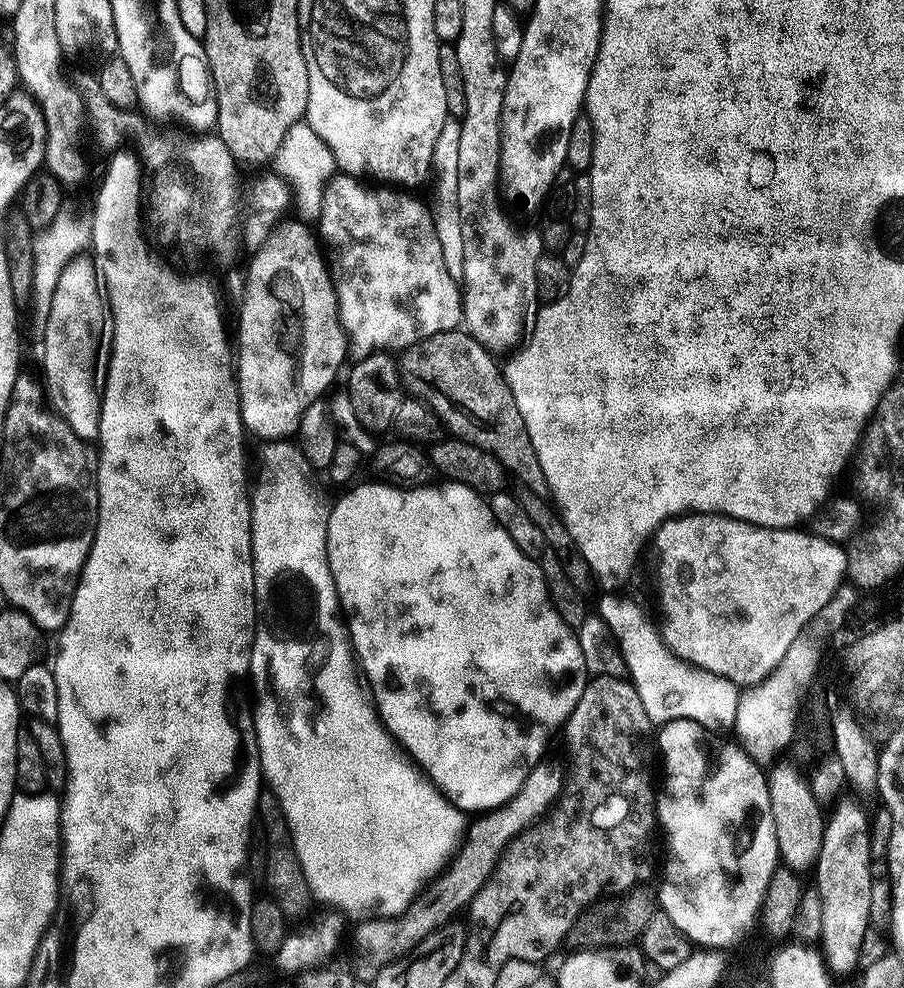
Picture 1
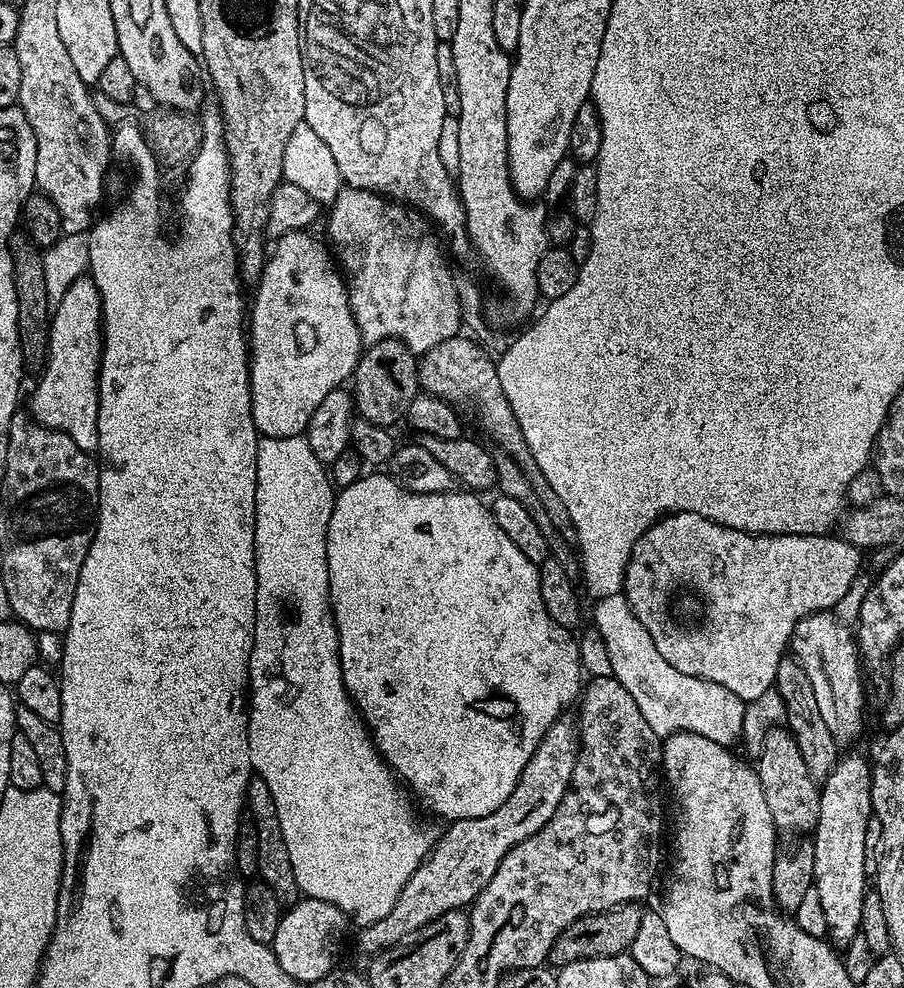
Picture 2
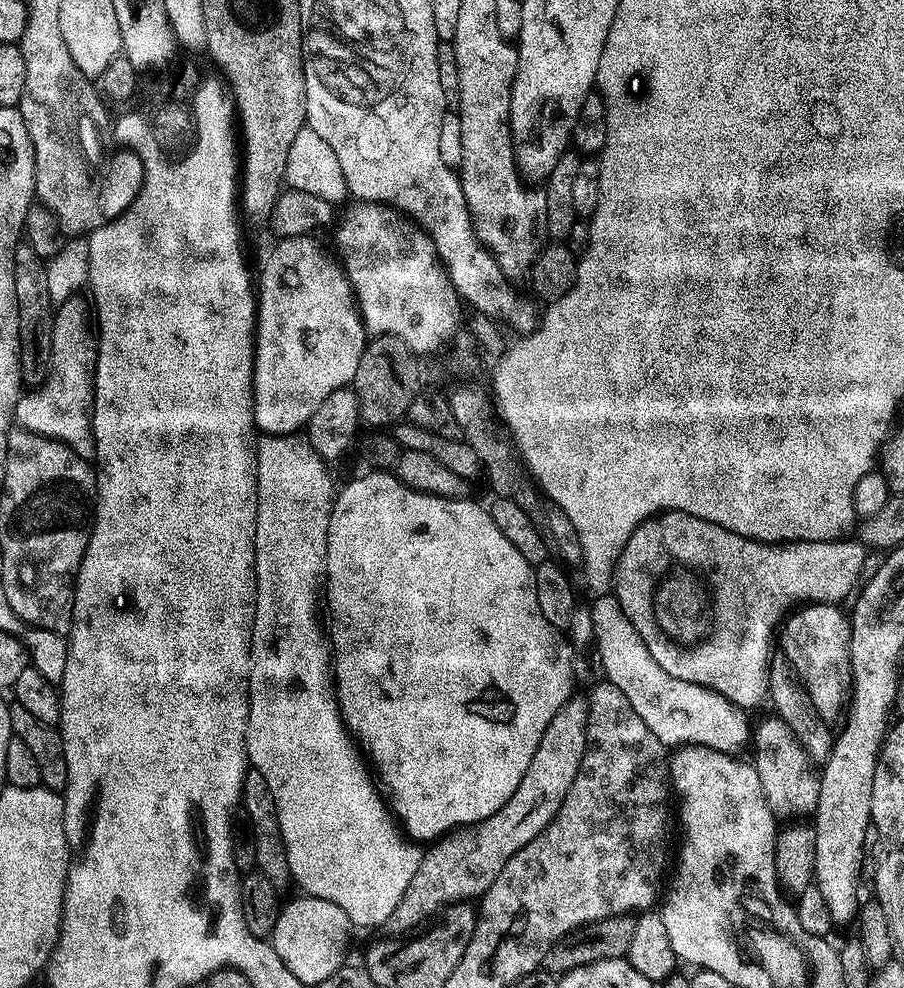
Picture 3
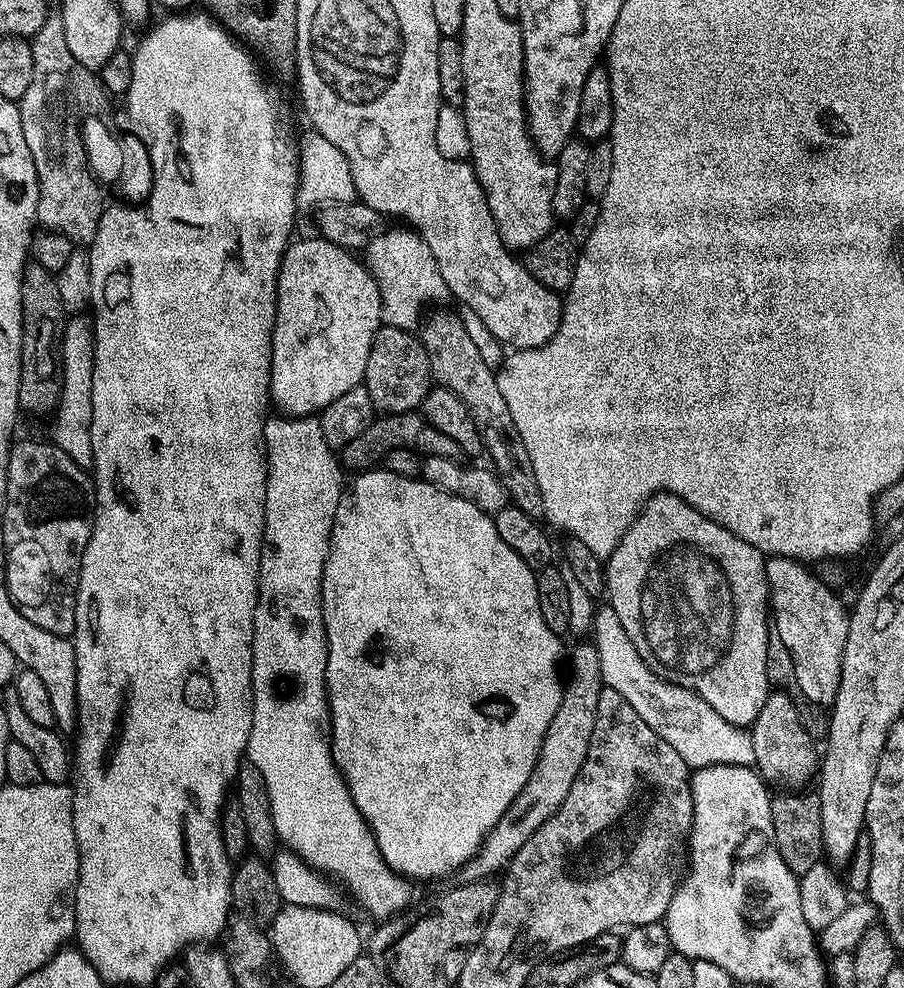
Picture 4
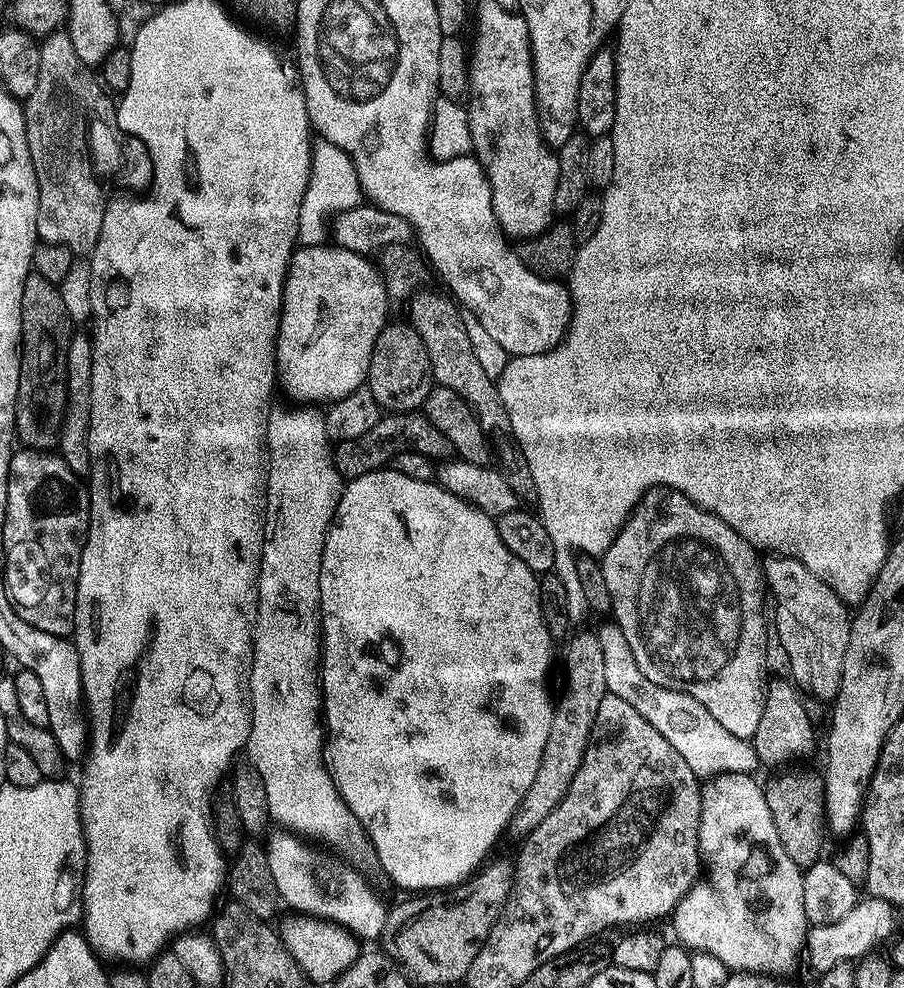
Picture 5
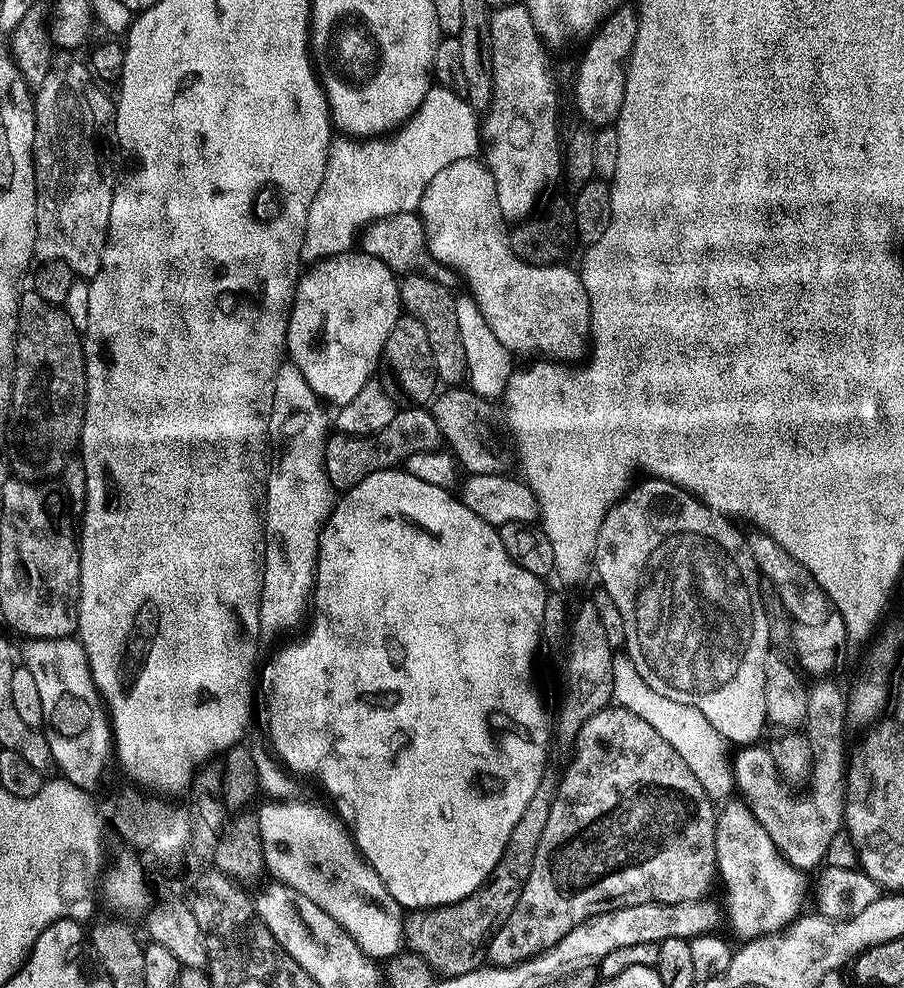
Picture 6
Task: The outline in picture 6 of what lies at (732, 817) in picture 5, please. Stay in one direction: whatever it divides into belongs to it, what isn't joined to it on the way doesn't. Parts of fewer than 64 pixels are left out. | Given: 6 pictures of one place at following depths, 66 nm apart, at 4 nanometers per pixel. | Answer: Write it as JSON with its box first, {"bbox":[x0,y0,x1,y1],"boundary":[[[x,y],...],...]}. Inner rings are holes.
{"bbox":[714,803,805,941],"boundary":[[[746,803],[728,804],[719,809],[714,846],[718,880],[724,883],[728,924],[741,936],[741,941],[782,932],[801,915],[805,873],[784,859]]]}

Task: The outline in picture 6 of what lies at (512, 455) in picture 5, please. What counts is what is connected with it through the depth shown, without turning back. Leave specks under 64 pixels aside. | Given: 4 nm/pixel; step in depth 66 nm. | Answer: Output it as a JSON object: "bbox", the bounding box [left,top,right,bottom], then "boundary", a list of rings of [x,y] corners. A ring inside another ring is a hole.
{"bbox":[399,274,468,386],"boundary":[[[415,274],[405,275],[399,281],[399,286],[403,311],[409,316],[416,316],[430,338],[430,350],[434,350],[437,377],[448,386],[463,381],[468,376],[468,362],[466,350],[462,346],[462,334],[458,330],[457,293],[453,289],[442,286],[442,282],[436,282],[434,278]]]}

